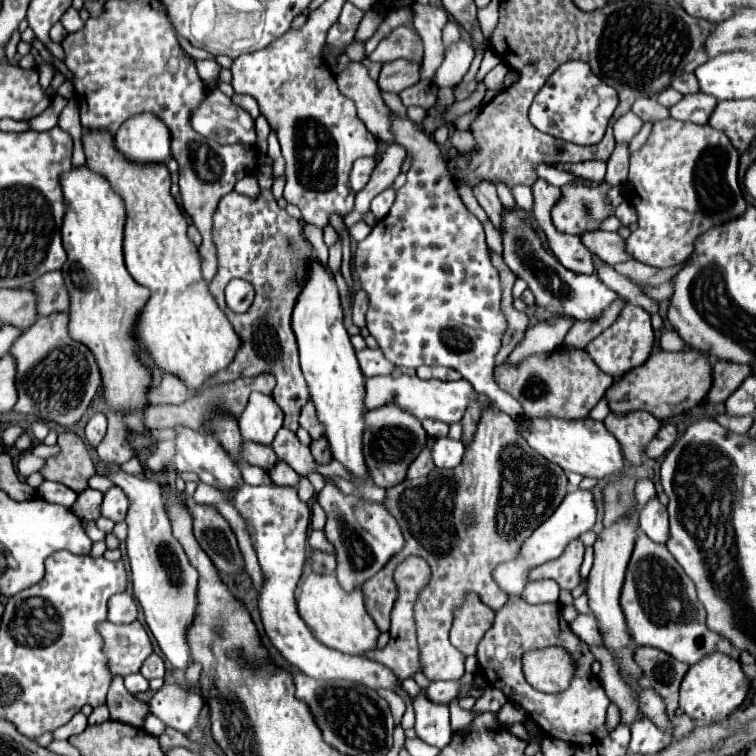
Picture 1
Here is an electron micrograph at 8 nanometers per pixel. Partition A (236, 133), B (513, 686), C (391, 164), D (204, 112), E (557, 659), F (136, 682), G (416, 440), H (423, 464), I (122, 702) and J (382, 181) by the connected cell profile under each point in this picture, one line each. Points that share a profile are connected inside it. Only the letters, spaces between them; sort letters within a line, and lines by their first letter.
A D
B
C J
E
F
G
H
I

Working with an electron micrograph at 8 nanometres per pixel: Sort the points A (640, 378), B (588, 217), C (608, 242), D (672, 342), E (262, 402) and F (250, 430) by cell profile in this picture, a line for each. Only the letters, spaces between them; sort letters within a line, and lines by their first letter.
A
B
C
D
E F

